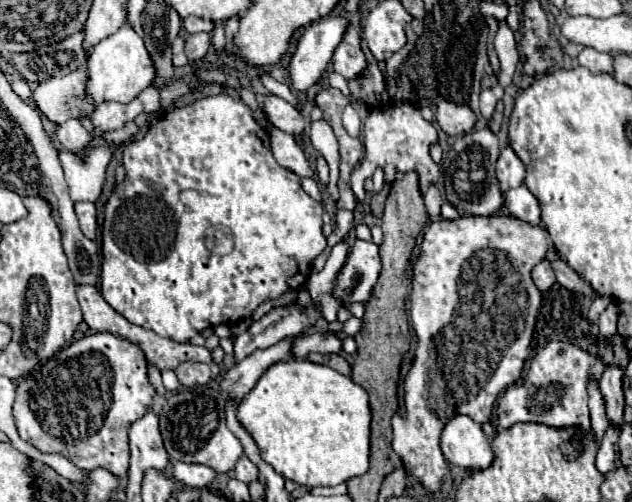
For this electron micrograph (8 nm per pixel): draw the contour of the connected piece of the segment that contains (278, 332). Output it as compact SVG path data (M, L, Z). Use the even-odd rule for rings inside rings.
M298 305L272 309L260 321L254 321L248 331L234 339L234 363L240 363L256 349L266 349L286 337L296 337L304 329L312 327L318 315L318 305L308 309L300 309Z

